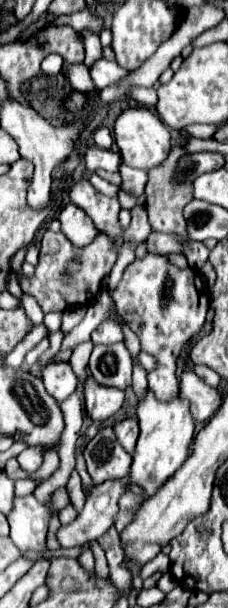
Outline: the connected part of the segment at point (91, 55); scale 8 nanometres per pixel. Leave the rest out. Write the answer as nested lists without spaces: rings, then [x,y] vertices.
[[[80,35],[80,39],[84,41],[84,65],[90,67],[96,59],[100,59],[100,39],[96,35]]]

